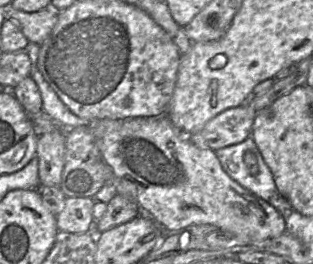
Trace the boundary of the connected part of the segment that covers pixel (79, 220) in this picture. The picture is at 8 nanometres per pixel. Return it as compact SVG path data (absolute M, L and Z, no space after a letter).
M66 197L62 211L56 215L59 231L82 234L92 228L95 198Z

